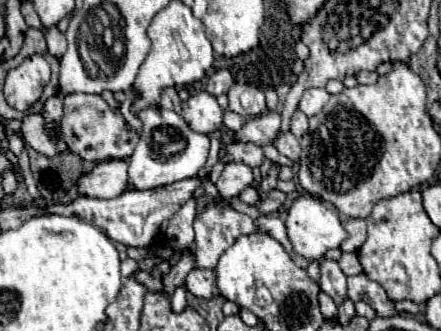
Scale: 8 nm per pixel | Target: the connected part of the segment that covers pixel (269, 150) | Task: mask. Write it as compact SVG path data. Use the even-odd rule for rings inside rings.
M264 145L262 149L264 149L264 155L266 155L266 159L270 159L270 161L276 161L276 163L282 163L282 165L286 165L286 167L292 167L292 165L294 165L292 161L288 161L288 157L280 155L280 153L276 151L276 147L274 147L274 145Z

